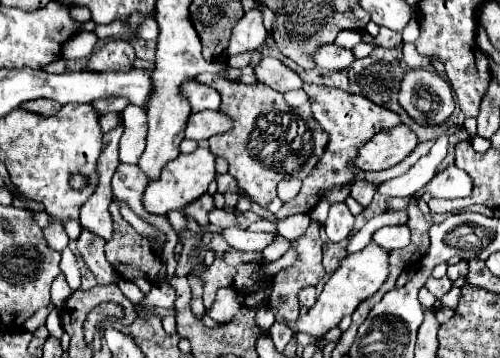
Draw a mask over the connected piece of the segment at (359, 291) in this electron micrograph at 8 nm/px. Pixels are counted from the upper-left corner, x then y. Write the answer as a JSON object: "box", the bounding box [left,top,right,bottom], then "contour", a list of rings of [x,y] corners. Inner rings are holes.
{"box":[297,243,389,335],"contour":[[[369,243],[365,249],[357,253],[349,253],[339,269],[329,277],[325,283],[321,295],[317,297],[315,305],[309,309],[309,313],[301,315],[297,319],[297,331],[309,333],[309,335],[325,335],[331,327],[335,327],[347,313],[353,313],[359,303],[363,303],[367,297],[371,297],[387,279],[389,275],[389,253],[381,249],[377,243]]]}

